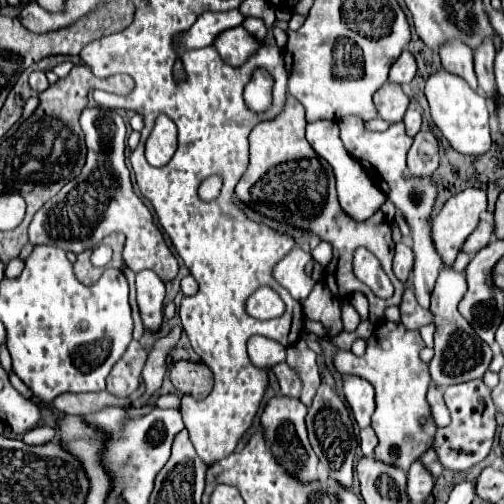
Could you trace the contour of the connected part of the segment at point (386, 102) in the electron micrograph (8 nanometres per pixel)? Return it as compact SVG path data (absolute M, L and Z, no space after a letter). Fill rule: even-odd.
M385 82L377 92L375 92L375 106L379 110L379 116L387 122L399 122L403 120L407 106L409 106L409 98L403 92L403 88L399 84L391 84Z

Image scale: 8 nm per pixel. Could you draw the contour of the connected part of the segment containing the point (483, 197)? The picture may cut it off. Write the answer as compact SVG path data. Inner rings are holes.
M467 188L451 196L439 214L433 216L433 242L443 264L453 264L459 246L479 224L481 212L487 208L487 194L479 188Z

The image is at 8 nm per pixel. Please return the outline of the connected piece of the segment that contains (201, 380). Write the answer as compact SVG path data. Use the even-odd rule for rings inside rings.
M181 360L171 368L171 382L181 392L191 392L195 398L205 398L213 390L213 374L207 364Z

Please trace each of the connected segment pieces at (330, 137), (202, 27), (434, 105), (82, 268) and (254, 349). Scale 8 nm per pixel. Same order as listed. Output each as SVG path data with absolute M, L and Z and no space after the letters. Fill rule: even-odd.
M317 120L317 122L309 122L307 124L307 140L311 142L311 146L315 148L315 152L325 158L333 172L335 172L335 180L337 180L337 194L339 194L339 204L341 210L355 218L357 222L365 222L367 218L371 218L387 200L387 196L375 186L375 182L367 176L367 172L363 170L363 166L359 166L359 162L355 162L355 158L351 158L351 154L345 150L341 138L339 138L339 128L337 122L333 120Z
M239 10L205 12L197 18L197 22L189 28L187 34L177 38L177 48L179 50L193 50L193 48L211 46L223 30L231 30L235 26L241 26L243 18L245 16Z
M437 70L429 74L425 82L425 96L431 106L431 118L437 124L437 128L443 132L447 142L461 154L471 154L479 156L485 154L491 146L491 136L489 136L489 110L487 110L487 100L479 96L475 90L463 82L463 78L447 72L447 70Z
M91 250L87 252L81 252L77 254L77 262L75 262L75 276L79 278L79 282L83 284L93 284L99 280L99 276L103 274L105 268L95 268L91 262L89 262L89 256L91 256Z
M251 336L247 344L249 344L249 358L257 368L273 368L275 364L285 362L287 348L279 342L263 336Z

